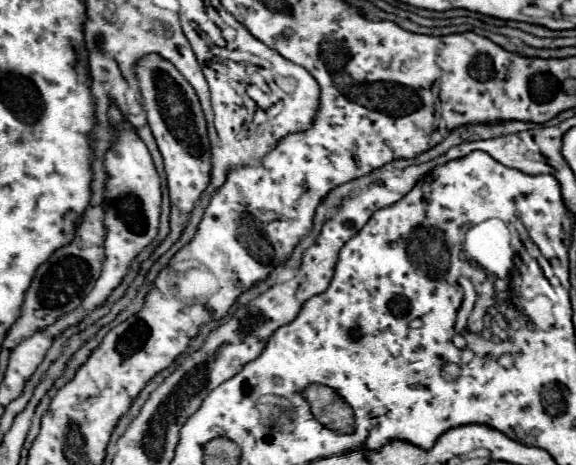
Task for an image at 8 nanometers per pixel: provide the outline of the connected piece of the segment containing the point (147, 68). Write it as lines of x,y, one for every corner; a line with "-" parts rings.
156,54
144,56
136,66
136,76
140,82
140,92
144,98
144,108
148,114
148,124
164,158
164,168
168,176
168,190
172,202
170,214
170,234
168,238
156,248
158,256
162,256
186,228
190,214
194,210
194,202
200,200
202,192
210,184
210,170
212,170
212,152
206,132
206,120
198,102
194,88
186,82
186,78
166,60

